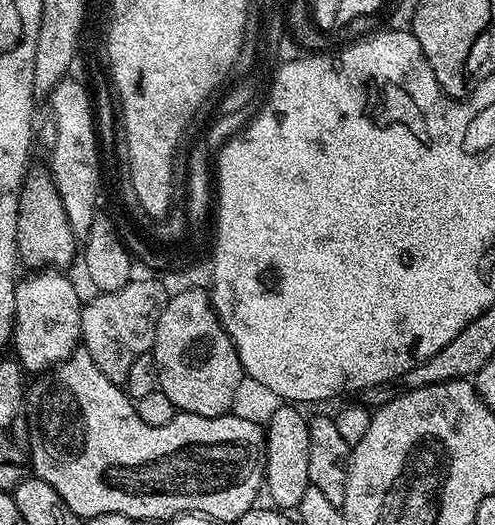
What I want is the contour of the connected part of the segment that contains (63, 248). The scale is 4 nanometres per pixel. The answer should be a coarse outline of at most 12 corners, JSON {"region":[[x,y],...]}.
{"region":[[26,171],[17,254],[29,270],[65,270],[78,255],[48,171]]}

